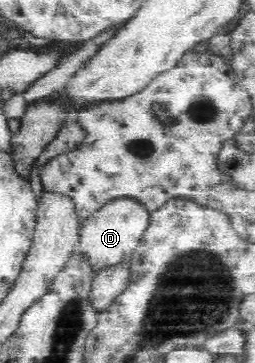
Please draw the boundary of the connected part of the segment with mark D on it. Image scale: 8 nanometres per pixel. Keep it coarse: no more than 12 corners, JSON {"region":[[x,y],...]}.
{"region":[[115,201],[80,227],[76,251],[90,273],[123,266],[149,217]]}

